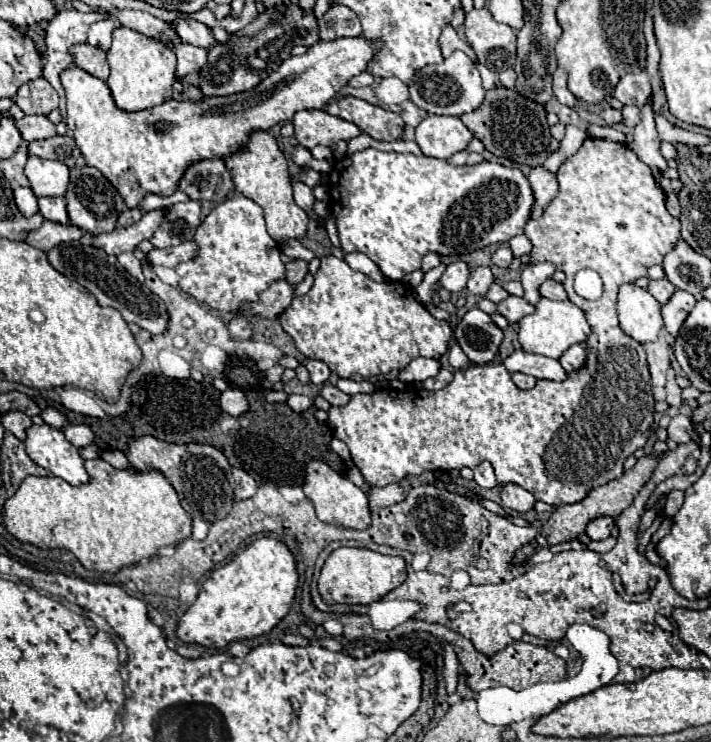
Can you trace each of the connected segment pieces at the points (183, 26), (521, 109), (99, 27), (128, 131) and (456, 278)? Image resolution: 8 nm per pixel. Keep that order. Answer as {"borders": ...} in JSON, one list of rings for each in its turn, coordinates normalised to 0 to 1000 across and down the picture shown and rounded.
{"borders":[[[[253,20],[245,31],[245,39],[248,44],[253,47],[253,53],[259,58],[270,58],[270,61],[278,61],[278,63],[290,63],[295,66],[295,61],[301,61],[301,50],[295,44],[295,39],[287,34],[287,31],[278,31],[262,20]]],[[[698,115],[695,120],[684,123],[684,133],[672,147],[647,155],[647,160],[684,195],[689,206],[717,214],[729,222],[754,225],[762,222],[768,212],[785,198],[785,190],[774,182],[768,155],[768,144],[762,139],[731,128],[726,120]]],[[[155,26],[135,28],[132,34],[127,34],[124,58],[135,61],[135,63],[143,63],[146,69],[152,69],[155,58],[158,58],[158,39],[160,39],[160,31]]],[[[504,47],[498,53],[487,50],[487,53],[467,53],[467,55],[447,55],[428,74],[402,80],[385,98],[380,98],[380,104],[374,104],[374,109],[368,109],[357,120],[349,120],[323,131],[293,131],[284,139],[239,133],[239,136],[231,136],[228,142],[191,150],[191,152],[166,147],[158,133],[158,123],[146,109],[101,88],[84,98],[84,109],[93,123],[93,147],[96,147],[93,168],[104,179],[107,195],[113,198],[121,220],[135,225],[166,255],[166,260],[172,263],[180,279],[194,279],[194,274],[208,260],[219,260],[228,265],[242,263],[250,255],[250,244],[267,220],[281,217],[281,214],[295,214],[295,212],[321,212],[323,206],[329,206],[329,201],[338,201],[346,193],[346,185],[357,174],[380,174],[391,166],[411,163],[414,152],[419,150],[453,147],[481,123],[481,117],[489,115],[495,104],[515,96],[518,85],[529,77],[534,63],[537,63],[537,53],[518,53],[512,47]]],[[[639,352],[627,360],[624,371],[619,373],[619,384],[624,389],[630,389],[633,395],[641,395],[641,392],[650,392],[655,387],[655,379],[658,379],[658,371],[661,371],[661,363],[658,363],[658,354],[653,352]]]]}

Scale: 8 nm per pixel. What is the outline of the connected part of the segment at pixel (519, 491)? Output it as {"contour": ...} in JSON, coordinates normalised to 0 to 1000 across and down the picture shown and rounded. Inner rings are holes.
{"contour":[[[726,651],[706,654],[706,678],[709,678],[709,683],[740,691],[751,683],[751,675],[754,675],[751,667],[745,662],[734,659],[731,654],[726,654]]]}

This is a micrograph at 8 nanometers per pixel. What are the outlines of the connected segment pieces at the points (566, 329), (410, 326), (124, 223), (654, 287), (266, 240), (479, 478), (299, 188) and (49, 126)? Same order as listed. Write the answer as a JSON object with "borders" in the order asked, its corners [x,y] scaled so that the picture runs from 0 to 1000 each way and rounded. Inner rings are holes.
{"borders":[[[[762,400],[754,408],[754,419],[748,425],[740,425],[731,433],[729,460],[745,476],[785,484],[802,465],[821,462],[827,451],[830,451],[830,438],[821,427],[821,419],[813,411],[807,411],[805,406],[776,406],[776,403]]],[[[470,344],[453,346],[453,357],[442,371],[439,389],[416,400],[394,427],[397,443],[416,460],[416,468],[433,484],[456,487],[475,508],[498,511],[498,513],[549,513],[560,508],[560,503],[585,481],[610,481],[616,484],[630,473],[630,460],[636,454],[636,443],[627,433],[610,430],[599,414],[585,403],[582,387],[565,379],[526,379],[518,371],[498,365],[487,352],[473,349]]],[[[174,282],[169,287],[169,292],[166,292],[166,303],[169,306],[180,306],[180,303],[197,298],[197,292],[200,292],[200,284],[197,282]]],[[[937,373],[934,376],[914,376],[914,384],[911,384],[911,392],[925,403],[928,411],[934,411],[945,400],[948,389],[951,387]]],[[[329,263],[309,274],[284,298],[273,325],[281,333],[281,344],[248,360],[253,389],[304,419],[332,422],[343,408],[363,406],[368,389],[402,371],[391,327],[374,311],[368,279],[343,263]]],[[[678,621],[672,629],[667,629],[667,648],[681,659],[692,659],[692,656],[700,654],[695,632],[692,632],[692,627],[686,621]]],[[[414,244],[411,252],[414,252],[414,271],[416,271],[416,276],[425,279],[436,292],[444,292],[444,290],[439,287],[439,276],[442,276],[442,271],[444,271],[439,255],[436,255],[433,249],[428,249],[425,244]]],[[[34,155],[28,163],[23,163],[23,171],[31,187],[39,193],[79,182],[79,168],[65,155]]]]}

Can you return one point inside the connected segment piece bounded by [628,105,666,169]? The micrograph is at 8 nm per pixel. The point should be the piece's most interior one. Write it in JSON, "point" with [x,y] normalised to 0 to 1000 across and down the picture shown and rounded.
{"point":[909,194]}

